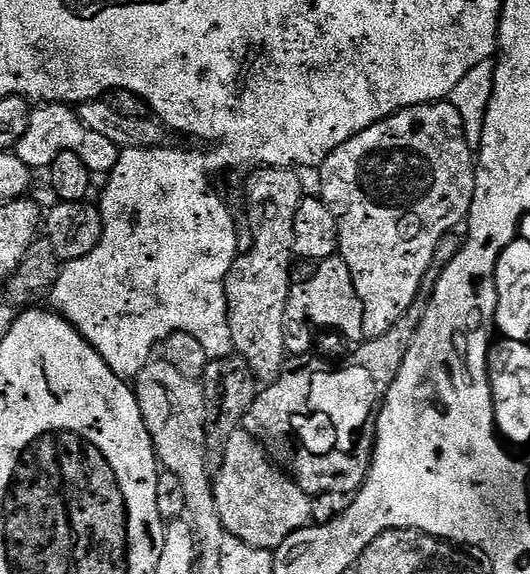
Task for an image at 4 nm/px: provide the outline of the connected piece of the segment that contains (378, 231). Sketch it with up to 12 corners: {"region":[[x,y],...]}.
{"region":[[446,99],[348,139],[320,196],[363,338],[418,300],[469,218],[476,157]]}

